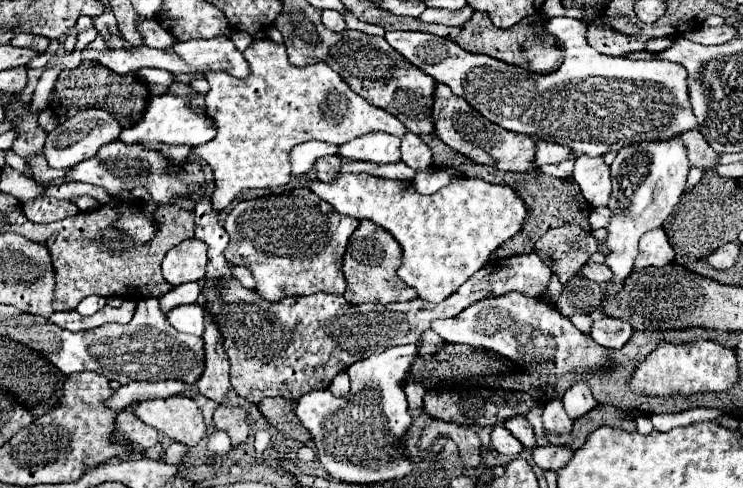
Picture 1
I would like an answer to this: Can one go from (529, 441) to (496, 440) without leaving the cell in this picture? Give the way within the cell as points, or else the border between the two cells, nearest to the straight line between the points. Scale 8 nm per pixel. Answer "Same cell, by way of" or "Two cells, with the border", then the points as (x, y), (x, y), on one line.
Two cells, with the border (504, 425), (523, 444), (524, 448)

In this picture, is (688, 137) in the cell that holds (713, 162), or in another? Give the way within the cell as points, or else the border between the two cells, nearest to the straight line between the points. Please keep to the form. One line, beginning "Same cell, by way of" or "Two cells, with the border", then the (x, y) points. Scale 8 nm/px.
Same cell, by way of (695, 156)

